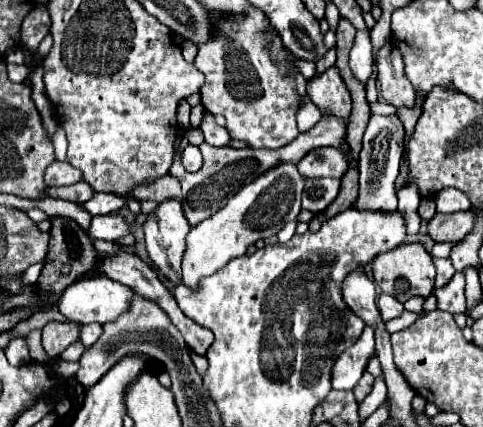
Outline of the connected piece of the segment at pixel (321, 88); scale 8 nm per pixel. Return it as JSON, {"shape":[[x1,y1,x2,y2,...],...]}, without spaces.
{"shape":[[331,66,321,76,315,76,307,82,307,94,315,106,319,106,321,114,331,116,349,116,351,98,345,82,339,76,339,70]]}

